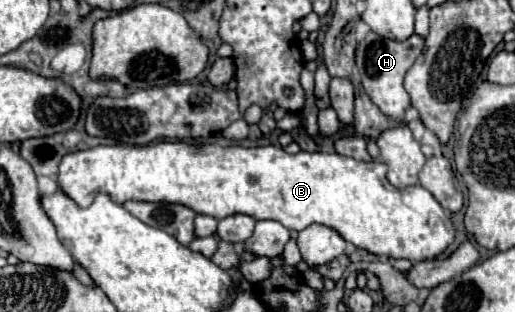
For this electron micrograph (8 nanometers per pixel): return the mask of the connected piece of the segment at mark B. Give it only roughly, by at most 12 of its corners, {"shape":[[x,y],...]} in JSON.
{"shape":[[171,140],[69,152],[87,208],[173,202],[217,220],[333,228],[375,256],[455,240],[383,162]]}

